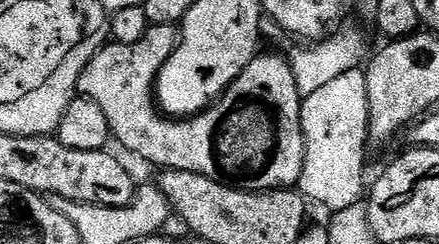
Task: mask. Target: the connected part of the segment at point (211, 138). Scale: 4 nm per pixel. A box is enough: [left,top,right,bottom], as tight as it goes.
[78,24,306,192]

